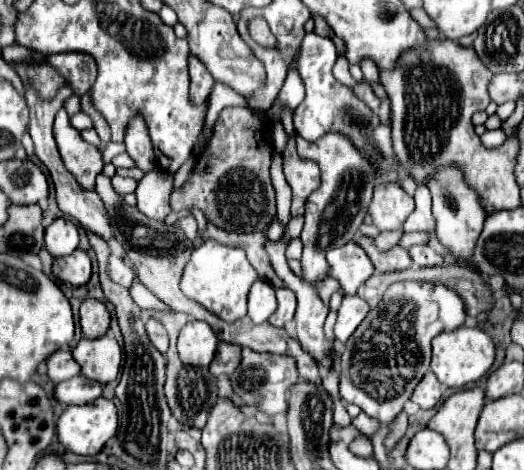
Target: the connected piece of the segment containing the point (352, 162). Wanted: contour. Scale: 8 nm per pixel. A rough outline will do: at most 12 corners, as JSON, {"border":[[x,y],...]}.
{"border":[[298,136],[318,162],[300,236],[304,280],[362,226],[378,170],[348,136]]}

